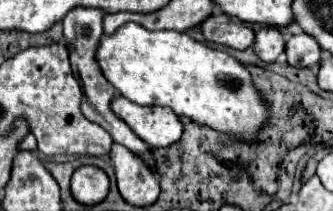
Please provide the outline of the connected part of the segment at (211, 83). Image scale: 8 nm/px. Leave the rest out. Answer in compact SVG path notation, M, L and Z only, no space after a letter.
M126 23L112 35L102 33L96 63L118 93L132 103L168 105L180 117L190 117L236 139L254 141L270 111L242 63L224 51L194 41L186 33L148 31L136 23Z

